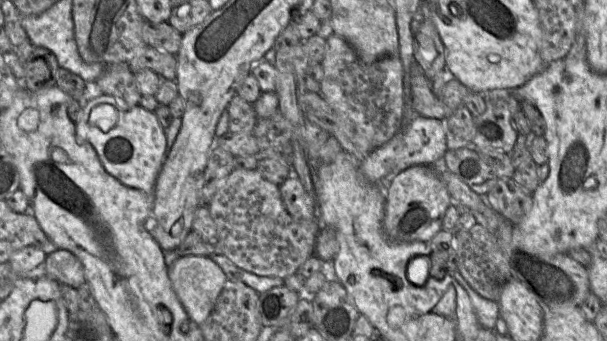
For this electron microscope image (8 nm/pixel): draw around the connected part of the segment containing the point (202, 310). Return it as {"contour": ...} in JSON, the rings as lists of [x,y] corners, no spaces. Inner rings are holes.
{"contour":[[[180,256],[169,268],[172,287],[191,320],[201,325],[212,312],[227,279],[223,270],[210,257]]]}

